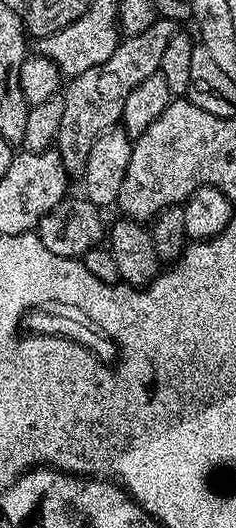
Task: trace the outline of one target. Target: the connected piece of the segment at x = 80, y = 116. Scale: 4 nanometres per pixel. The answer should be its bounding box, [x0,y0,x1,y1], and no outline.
[57,18,177,176]

